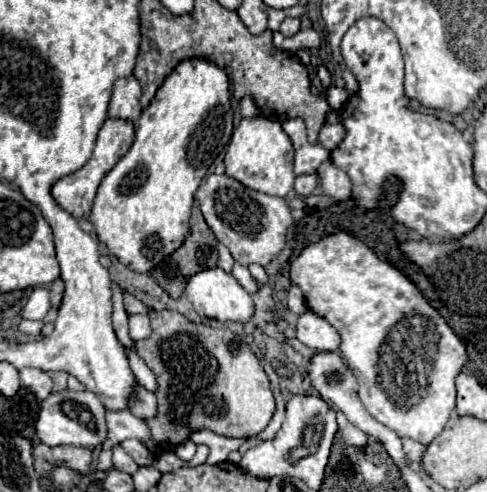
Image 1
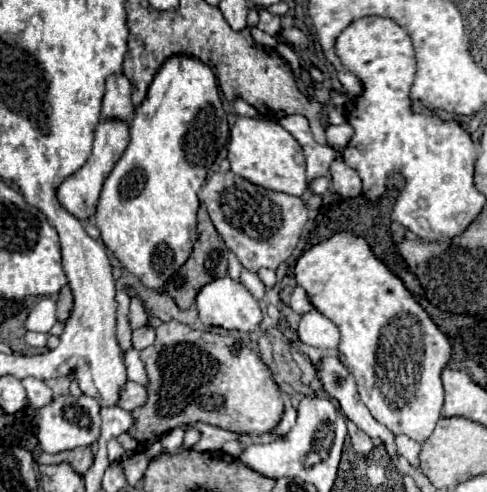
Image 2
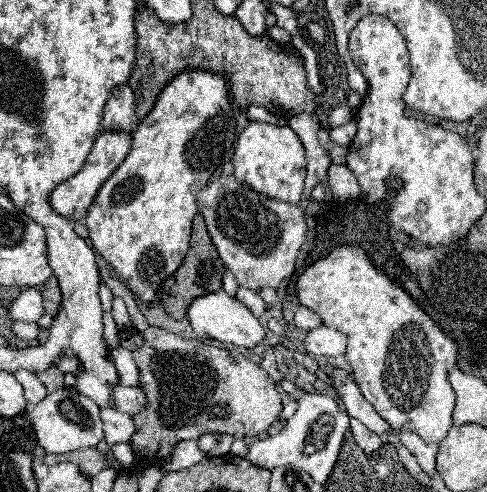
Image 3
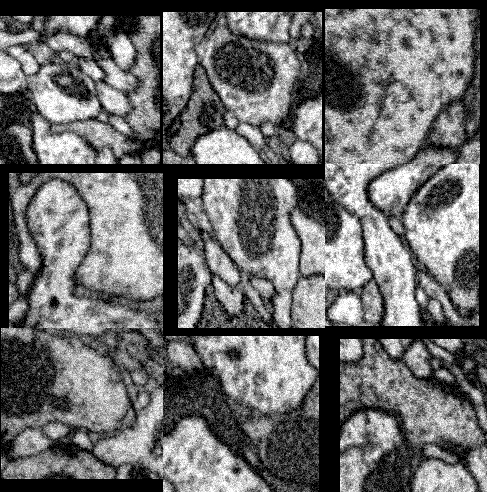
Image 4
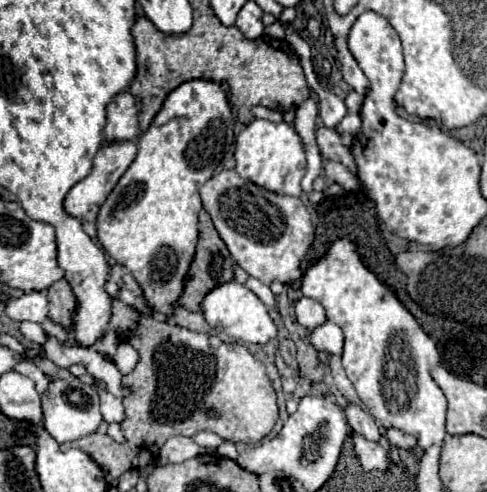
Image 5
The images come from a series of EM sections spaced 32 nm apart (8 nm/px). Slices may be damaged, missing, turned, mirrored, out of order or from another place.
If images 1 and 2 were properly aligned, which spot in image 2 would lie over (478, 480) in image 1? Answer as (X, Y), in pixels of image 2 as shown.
(468, 478)

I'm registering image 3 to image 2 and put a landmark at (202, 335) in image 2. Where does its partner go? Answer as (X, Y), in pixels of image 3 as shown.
(195, 344)

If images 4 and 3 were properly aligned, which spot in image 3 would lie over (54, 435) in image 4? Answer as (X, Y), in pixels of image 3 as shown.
(211, 447)

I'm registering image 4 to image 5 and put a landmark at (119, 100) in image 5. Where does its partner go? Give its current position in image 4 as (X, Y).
(451, 113)

